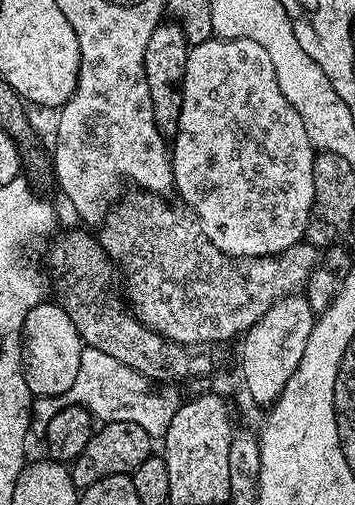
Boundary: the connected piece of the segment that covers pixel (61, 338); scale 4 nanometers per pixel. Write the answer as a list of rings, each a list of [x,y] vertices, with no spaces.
[[[44,301],[29,311],[21,334],[21,364],[26,387],[35,397],[66,396],[77,379],[84,345],[66,309],[56,302]]]

